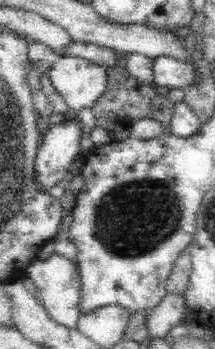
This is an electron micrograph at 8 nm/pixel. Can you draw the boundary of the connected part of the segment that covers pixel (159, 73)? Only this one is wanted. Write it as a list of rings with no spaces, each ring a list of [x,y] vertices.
[[[167,55],[153,59],[153,71],[155,72],[155,86],[165,88],[187,88],[194,85],[198,78],[197,70],[187,60],[182,61]]]

